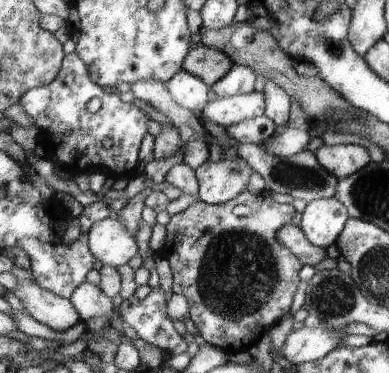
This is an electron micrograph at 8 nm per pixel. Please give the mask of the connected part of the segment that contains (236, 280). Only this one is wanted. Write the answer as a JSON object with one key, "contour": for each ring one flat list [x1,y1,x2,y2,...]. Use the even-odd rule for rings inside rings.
{"contour":[[248,190,240,193,238,197,222,204,206,204,201,200,192,203,188,209,184,209,182,213,176,213,170,221,166,224,166,242,163,250,160,252,172,268,172,274,174,276,174,283,172,285,173,294,181,294,188,299,190,305,190,318,198,328,198,333,206,343,213,345,214,347,222,350,225,353,244,352,249,349,252,341,256,337,260,336,264,331,276,326,283,315,286,315,290,311,290,305,292,305,292,297,298,289,298,285,302,282,302,279,298,277,300,269,302,269,302,261,298,261,298,256,290,251,284,244,278,239,279,230,292,223,294,219,294,207,293,205,287,205,284,203,276,203,270,197,266,197,266,194,252,195]]}

